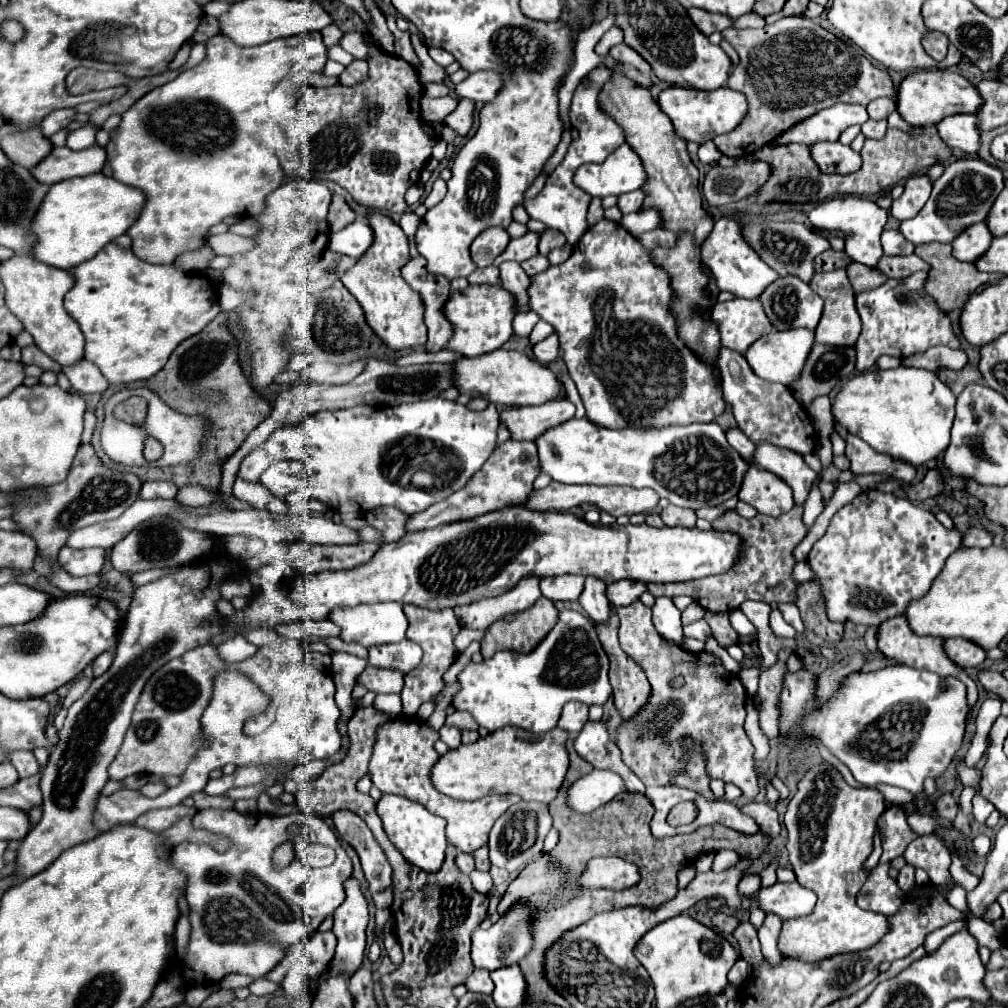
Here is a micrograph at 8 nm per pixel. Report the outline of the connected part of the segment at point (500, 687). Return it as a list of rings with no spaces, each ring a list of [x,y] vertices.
[[[562,610],[556,626],[532,652],[500,650],[492,658],[482,660],[480,664],[468,662],[468,666],[460,672],[458,678],[460,690],[452,698],[452,706],[456,710],[470,712],[478,726],[484,726],[490,732],[504,726],[518,726],[532,734],[546,734],[552,728],[556,728],[566,702],[578,700],[588,706],[604,706],[612,696],[612,686],[608,680],[608,656],[598,640],[596,626],[576,610]]]

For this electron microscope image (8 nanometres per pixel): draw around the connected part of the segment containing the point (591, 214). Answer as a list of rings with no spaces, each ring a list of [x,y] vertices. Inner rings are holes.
[[[592,198],[590,200],[590,208],[588,208],[588,224],[596,224],[600,218],[604,218],[604,210],[600,206],[600,198]]]

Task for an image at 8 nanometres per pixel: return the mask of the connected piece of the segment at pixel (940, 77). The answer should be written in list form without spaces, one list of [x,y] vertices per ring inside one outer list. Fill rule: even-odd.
[[[920,70],[910,76],[906,76],[896,94],[896,110],[912,126],[926,126],[926,124],[938,124],[942,118],[958,112],[974,114],[978,106],[982,104],[982,98],[978,90],[960,74],[950,70]]]

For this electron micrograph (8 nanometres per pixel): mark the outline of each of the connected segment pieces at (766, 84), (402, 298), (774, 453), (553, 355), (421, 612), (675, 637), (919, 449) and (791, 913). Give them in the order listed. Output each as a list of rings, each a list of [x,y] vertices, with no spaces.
[[[792,16],[792,18],[782,18],[774,24],[766,24],[760,30],[736,30],[736,28],[726,28],[722,32],[722,38],[730,42],[730,46],[738,52],[740,64],[732,70],[726,86],[742,92],[748,100],[748,112],[742,120],[740,126],[736,126],[732,132],[716,136],[714,144],[724,156],[730,158],[746,158],[754,150],[770,144],[778,134],[788,130],[790,126],[798,124],[800,120],[812,116],[814,112],[828,108],[836,102],[854,102],[868,106],[872,100],[880,96],[894,96],[894,84],[890,74],[884,68],[874,66],[858,46],[848,44],[840,38],[836,38],[832,32],[824,30],[820,24],[814,20],[802,18],[802,16]]]
[[[372,212],[366,218],[368,224],[372,224],[372,232],[376,232],[376,244],[372,244],[372,248],[368,248],[368,252],[364,252],[364,256],[360,256],[360,260],[342,276],[342,282],[350,294],[356,296],[368,324],[384,344],[394,350],[424,346],[424,340],[428,338],[428,328],[424,328],[424,300],[420,300],[400,276],[402,266],[410,260],[408,236],[392,218],[380,212]]]
[[[758,444],[754,462],[758,468],[764,468],[776,476],[780,476],[794,492],[796,504],[804,506],[814,480],[822,478],[818,472],[814,472],[800,454],[790,452],[786,448],[776,448],[772,444]]]
[[[550,334],[546,340],[542,340],[540,344],[536,344],[532,350],[534,350],[534,358],[540,364],[550,364],[552,360],[558,358],[558,352],[560,352],[558,336],[556,334]]]
[[[404,606],[404,612],[406,612],[408,620],[410,620],[406,638],[416,642],[424,650],[424,656],[422,656],[422,662],[418,664],[418,668],[414,668],[412,672],[408,672],[404,676],[404,688],[400,692],[402,704],[404,704],[402,712],[404,712],[404,716],[410,718],[410,716],[416,716],[422,702],[430,700],[434,694],[438,694],[444,688],[442,676],[458,656],[458,652],[456,652],[456,648],[452,644],[452,638],[458,634],[460,622],[456,620],[456,616],[454,616],[454,612],[450,608],[434,612],[434,610],[426,610],[426,608],[418,608],[418,606]]]
[[[662,596],[656,598],[656,604],[652,606],[652,620],[656,630],[676,644],[682,642],[682,624],[680,624],[680,610],[674,606],[672,598]]]
[[[920,368],[868,370],[846,384],[832,400],[832,416],[840,428],[860,436],[876,452],[920,466],[942,454],[950,442],[956,398],[936,374]]]
[[[776,882],[768,888],[760,888],[750,898],[754,898],[764,912],[772,912],[782,920],[806,916],[816,904],[816,894],[808,888],[802,888],[798,882]]]

